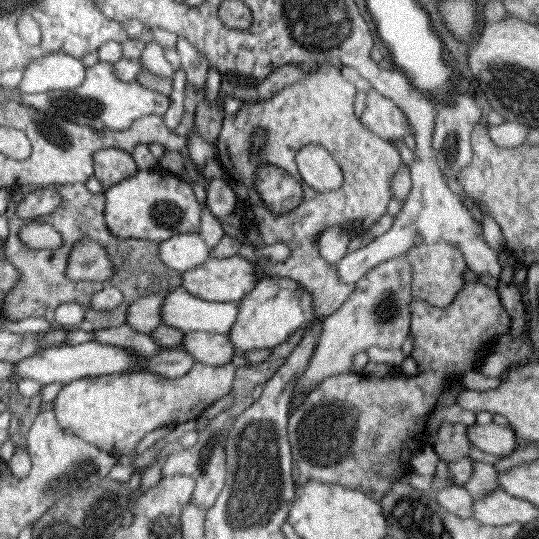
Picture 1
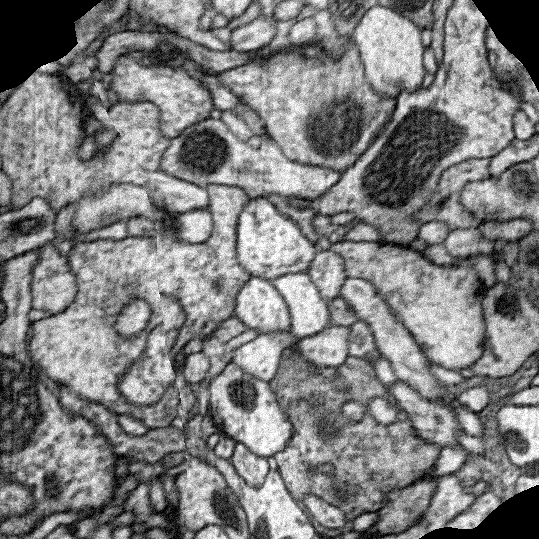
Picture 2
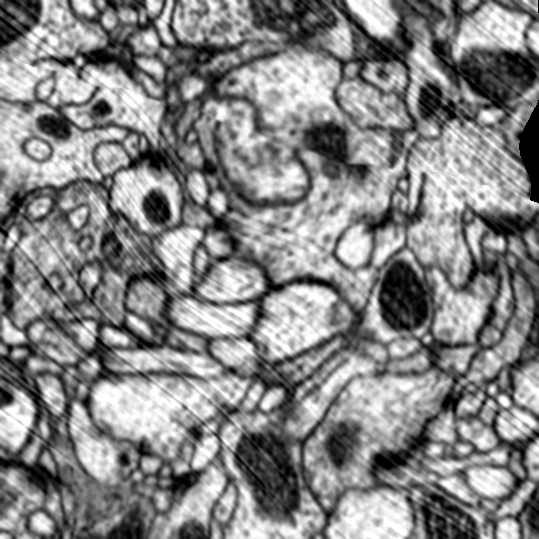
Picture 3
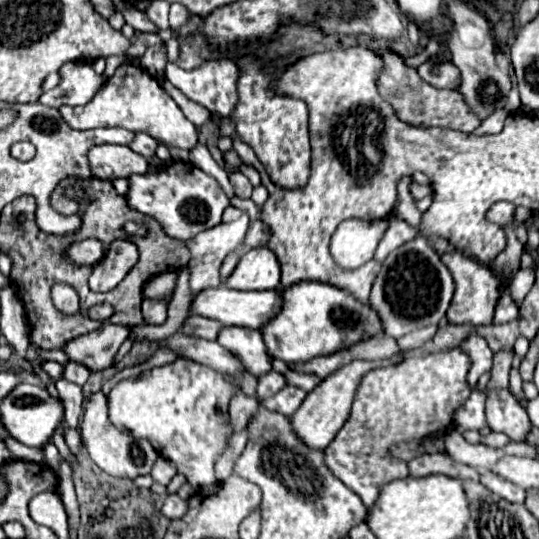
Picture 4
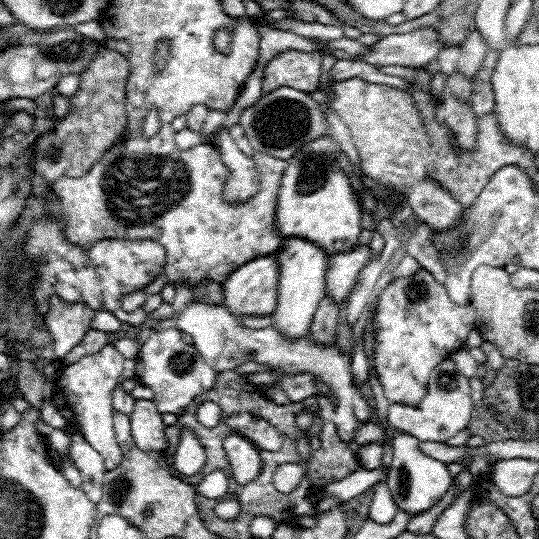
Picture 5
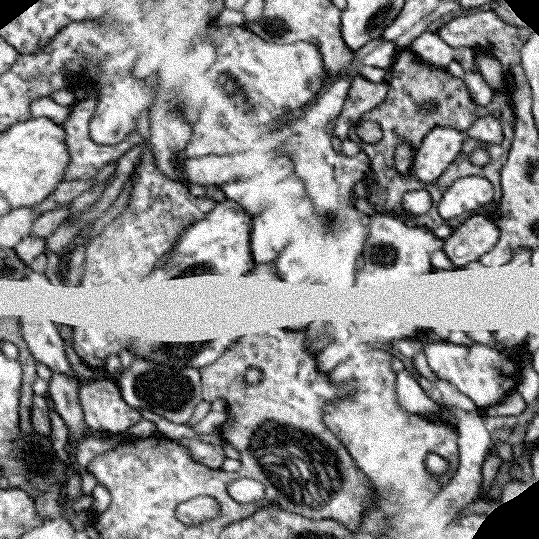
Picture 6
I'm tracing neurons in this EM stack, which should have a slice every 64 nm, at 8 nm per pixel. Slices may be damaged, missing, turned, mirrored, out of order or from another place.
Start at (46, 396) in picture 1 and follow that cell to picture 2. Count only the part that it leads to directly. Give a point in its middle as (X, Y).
(446, 376)

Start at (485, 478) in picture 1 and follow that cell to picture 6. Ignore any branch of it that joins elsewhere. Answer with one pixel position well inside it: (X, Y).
(42, 339)

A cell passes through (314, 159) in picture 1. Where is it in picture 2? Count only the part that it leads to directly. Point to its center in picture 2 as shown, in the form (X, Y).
(133, 319)

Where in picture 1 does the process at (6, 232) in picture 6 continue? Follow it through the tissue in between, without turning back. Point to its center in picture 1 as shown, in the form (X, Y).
(500, 509)

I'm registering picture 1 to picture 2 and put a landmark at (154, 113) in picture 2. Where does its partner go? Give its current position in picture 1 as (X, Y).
(443, 302)

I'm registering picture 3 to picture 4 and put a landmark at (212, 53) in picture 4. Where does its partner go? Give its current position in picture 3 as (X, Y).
(183, 35)

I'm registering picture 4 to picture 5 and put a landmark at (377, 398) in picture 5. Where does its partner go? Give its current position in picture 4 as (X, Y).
(114, 376)

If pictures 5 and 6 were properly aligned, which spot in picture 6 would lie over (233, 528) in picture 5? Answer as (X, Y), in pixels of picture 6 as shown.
(500, 109)

